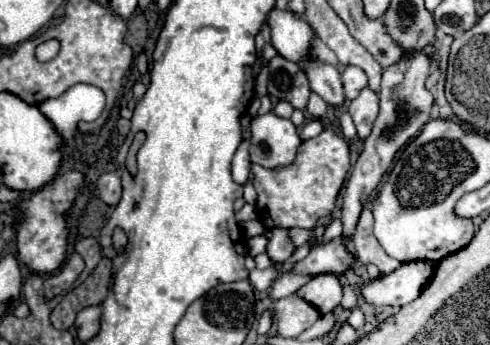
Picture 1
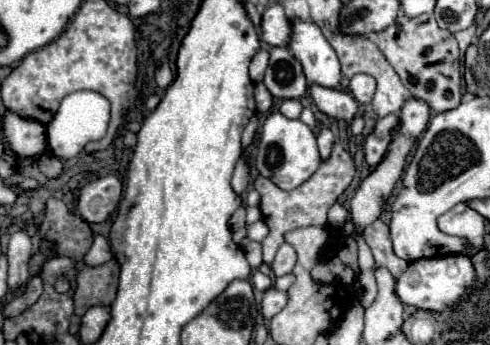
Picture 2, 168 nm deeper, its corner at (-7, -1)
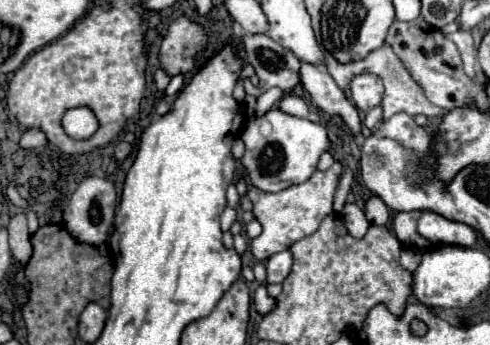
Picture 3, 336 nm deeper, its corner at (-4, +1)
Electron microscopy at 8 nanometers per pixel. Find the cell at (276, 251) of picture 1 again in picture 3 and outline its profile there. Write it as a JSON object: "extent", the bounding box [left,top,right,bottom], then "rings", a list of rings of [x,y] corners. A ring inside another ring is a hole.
{"extent":[266,249,292,283],"rings":[[[288,249],[272,255],[266,261],[268,267],[268,283],[282,283],[288,277],[288,271],[292,267],[292,253]]]}

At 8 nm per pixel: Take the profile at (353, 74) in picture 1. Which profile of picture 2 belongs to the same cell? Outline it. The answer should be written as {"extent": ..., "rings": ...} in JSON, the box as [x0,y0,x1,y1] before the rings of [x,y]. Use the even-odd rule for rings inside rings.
{"extent":[349,73,375,103],"rings":[[[359,73],[351,79],[351,85],[349,85],[349,91],[351,95],[359,101],[359,103],[369,103],[373,99],[373,93],[375,93],[375,79],[371,75],[365,75],[365,73]]]}

